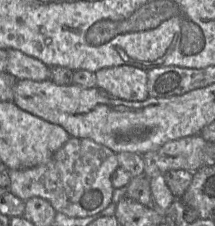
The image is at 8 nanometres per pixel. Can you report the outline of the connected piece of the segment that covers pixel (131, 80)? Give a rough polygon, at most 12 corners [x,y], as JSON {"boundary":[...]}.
{"boundary":[[132,65],[95,72],[96,87],[128,101],[149,97],[147,71]]}

